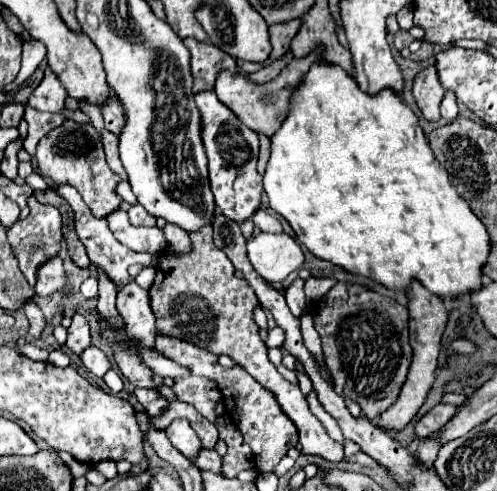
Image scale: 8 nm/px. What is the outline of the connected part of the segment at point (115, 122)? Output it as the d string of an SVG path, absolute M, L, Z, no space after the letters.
M114 95L108 99L102 115L104 115L104 125L108 127L108 131L114 133L114 135L120 135L120 131L124 127L124 113L122 113L120 101Z

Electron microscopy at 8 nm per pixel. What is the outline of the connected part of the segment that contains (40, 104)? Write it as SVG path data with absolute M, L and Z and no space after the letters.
M46 69L42 83L30 95L28 105L48 113L62 113L66 109L66 91L50 69Z

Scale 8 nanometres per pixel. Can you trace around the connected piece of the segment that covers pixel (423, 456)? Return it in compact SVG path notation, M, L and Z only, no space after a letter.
M422 439L420 445L418 445L418 451L416 451L416 457L418 457L426 467L432 467L438 449L440 449L440 447L438 447L438 441L436 441L436 439Z

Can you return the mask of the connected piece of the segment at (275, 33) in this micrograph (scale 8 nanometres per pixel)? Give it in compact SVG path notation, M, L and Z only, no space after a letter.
M300 19L276 23L276 25L270 27L270 43L272 43L270 59L272 61L280 59L290 49L290 41L298 33L298 29L300 29Z

